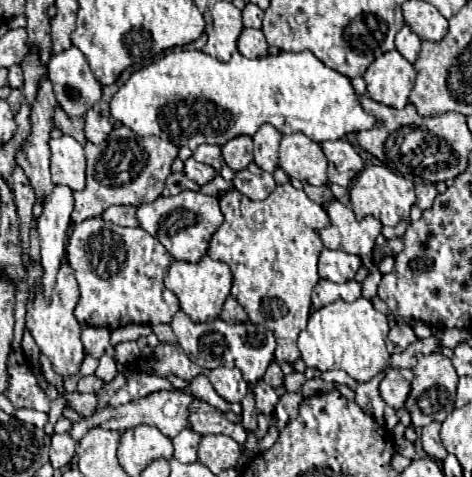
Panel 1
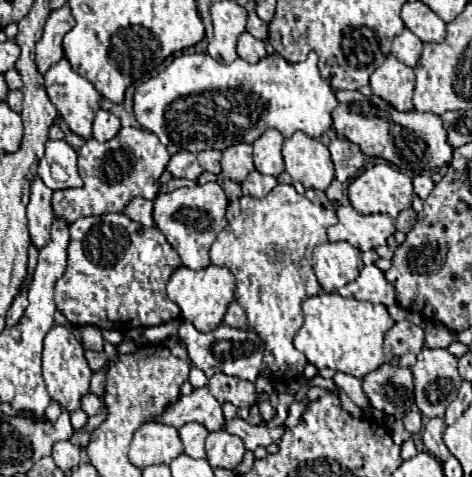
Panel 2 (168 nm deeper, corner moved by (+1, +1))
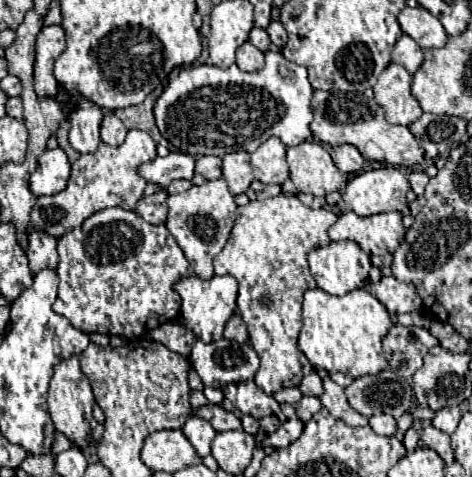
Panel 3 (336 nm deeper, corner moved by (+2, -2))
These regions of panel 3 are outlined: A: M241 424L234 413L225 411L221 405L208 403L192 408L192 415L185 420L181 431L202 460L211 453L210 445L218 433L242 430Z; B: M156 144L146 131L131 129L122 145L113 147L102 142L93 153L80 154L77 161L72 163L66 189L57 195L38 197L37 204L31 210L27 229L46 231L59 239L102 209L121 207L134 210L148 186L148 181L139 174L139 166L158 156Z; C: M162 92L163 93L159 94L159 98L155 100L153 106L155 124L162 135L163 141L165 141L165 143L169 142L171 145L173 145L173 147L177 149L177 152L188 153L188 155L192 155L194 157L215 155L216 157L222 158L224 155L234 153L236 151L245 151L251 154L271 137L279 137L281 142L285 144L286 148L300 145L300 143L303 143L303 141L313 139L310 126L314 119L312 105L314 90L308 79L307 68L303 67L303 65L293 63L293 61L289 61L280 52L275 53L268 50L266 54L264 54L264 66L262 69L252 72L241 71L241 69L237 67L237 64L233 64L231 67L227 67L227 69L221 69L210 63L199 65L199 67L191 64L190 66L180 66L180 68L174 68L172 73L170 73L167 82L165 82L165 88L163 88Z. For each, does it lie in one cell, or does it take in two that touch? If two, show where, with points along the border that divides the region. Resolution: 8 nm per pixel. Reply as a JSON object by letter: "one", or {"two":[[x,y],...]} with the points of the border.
{"A":{"two":[[192,415],[195,414],[206,420],[217,434]]},"B":"one","C":"one"}

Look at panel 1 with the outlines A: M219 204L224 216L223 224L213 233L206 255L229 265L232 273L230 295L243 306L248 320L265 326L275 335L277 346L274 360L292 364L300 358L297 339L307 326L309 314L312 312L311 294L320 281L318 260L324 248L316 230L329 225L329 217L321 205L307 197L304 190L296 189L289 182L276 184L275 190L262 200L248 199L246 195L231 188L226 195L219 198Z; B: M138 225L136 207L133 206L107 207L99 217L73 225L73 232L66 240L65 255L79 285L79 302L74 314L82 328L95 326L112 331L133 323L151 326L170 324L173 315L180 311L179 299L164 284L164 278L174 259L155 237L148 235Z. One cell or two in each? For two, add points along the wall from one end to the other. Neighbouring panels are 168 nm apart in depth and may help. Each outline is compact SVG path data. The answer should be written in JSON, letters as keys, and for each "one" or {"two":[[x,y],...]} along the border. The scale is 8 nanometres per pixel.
{"A":"one","B":{"two":[[99,216],[106,221],[120,226],[137,227]]}}

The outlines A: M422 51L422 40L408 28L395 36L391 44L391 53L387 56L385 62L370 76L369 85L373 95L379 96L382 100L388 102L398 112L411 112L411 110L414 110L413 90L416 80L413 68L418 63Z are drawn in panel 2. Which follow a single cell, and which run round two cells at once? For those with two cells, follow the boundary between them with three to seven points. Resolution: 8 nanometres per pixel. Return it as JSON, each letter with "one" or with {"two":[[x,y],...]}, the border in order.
{"A":{"two":[[390,53],[401,61],[412,69]]}}

